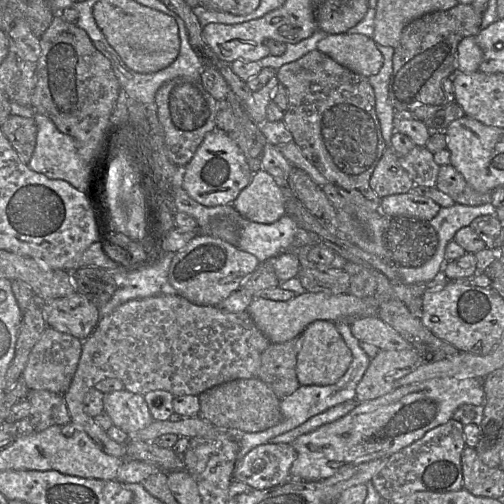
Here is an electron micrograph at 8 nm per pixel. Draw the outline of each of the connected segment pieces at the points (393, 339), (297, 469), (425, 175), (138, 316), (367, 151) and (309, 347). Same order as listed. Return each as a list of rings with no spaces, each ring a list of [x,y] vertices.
[[[377,315],[352,319],[350,329],[354,337],[360,342],[374,345],[380,350],[405,350],[411,348],[407,341]]]
[[[445,377],[401,386],[379,398],[359,402],[342,418],[293,440],[296,459],[290,468],[290,478],[318,481],[364,462],[388,458],[429,430],[447,423],[460,406],[484,405],[484,401],[481,379]]]
[[[415,146],[407,155],[398,156],[400,166],[409,174],[415,185],[435,187],[439,168],[425,146]]]
[[[160,294],[129,300],[109,315],[102,316],[90,336],[82,342],[77,369],[68,390],[63,394],[71,423],[85,431],[103,452],[118,458],[126,458],[125,444],[111,439],[84,410],[84,397],[98,382],[106,378],[117,378],[123,382],[124,390],[141,395],[154,390],[166,390],[174,396],[198,396],[205,390],[228,381],[257,377],[261,355],[271,343],[247,311],[225,312],[214,305],[197,305],[179,294]]]
[[[317,49],[300,59],[282,65],[275,76],[287,91],[288,104],[283,122],[305,158],[348,201],[372,211],[380,210],[381,198],[371,189],[371,175],[387,147],[375,111],[375,96],[368,77],[340,65]]]
[[[316,320],[310,323],[299,336],[296,375],[300,385],[331,385],[347,371],[352,362],[352,353],[332,321]]]

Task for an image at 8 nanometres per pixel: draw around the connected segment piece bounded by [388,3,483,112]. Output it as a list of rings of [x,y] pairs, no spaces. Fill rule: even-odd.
[[[458,3],[447,10],[427,13],[409,22],[394,47],[388,93],[396,112],[416,105],[439,105],[443,101],[442,81],[457,70],[457,46],[461,39],[480,31],[482,14],[471,4]]]

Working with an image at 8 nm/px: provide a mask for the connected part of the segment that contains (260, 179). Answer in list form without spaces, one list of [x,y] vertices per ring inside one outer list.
[[[263,169],[253,174],[250,183],[240,191],[231,204],[242,217],[263,224],[273,223],[286,214],[282,189],[276,179]]]

